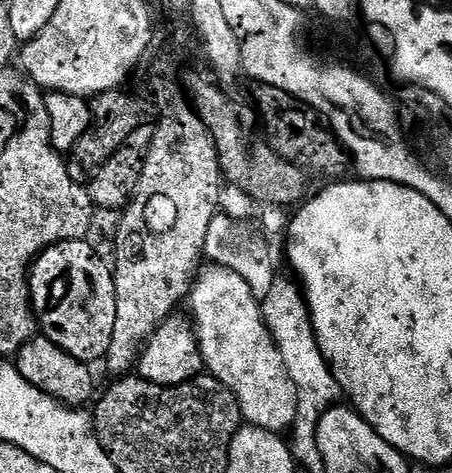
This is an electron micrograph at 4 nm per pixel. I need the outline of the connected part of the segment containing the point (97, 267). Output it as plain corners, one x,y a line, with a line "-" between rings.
67,239
61,243
56,243
52,247
47,247
46,250
34,260
30,268
28,290
32,300
32,310
36,313
36,321
43,338
54,341
54,345
66,349
66,353
70,353
70,357
78,357
89,365
95,364
95,359
103,360
105,356
107,356
108,350
110,349
110,341
114,337
114,321
116,320
116,281
113,268
109,266
109,264
108,267
104,264
103,257
88,244
88,241
84,239

